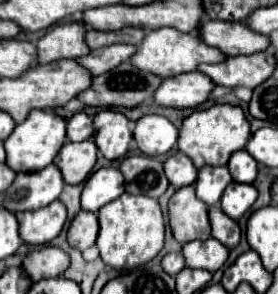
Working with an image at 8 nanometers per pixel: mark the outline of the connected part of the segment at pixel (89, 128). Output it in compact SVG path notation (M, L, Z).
M74 113L72 119L68 121L68 141L86 141L94 135L94 123L92 117L88 117L86 113Z

